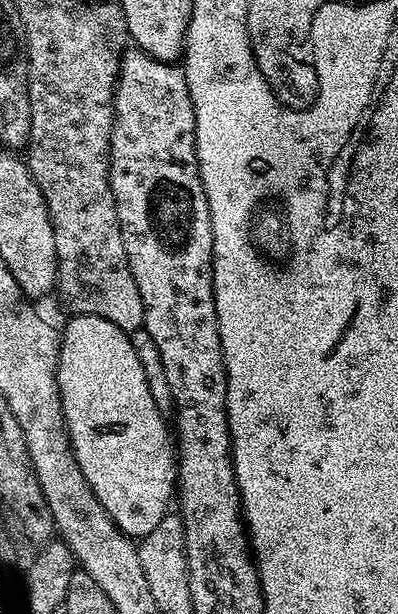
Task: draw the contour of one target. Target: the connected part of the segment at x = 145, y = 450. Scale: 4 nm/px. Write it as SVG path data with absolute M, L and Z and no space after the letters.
M74 315L69 319L73 320L67 321L65 332L63 328L60 333L61 349L57 359L57 381L59 382L61 401L63 402L63 414L69 431L69 441L75 454L75 462L79 462L79 470L83 470L83 478L87 478L91 490L95 490L95 498L99 498L103 510L107 510L107 514L116 522L119 530L130 538L143 538L147 534L151 534L151 530L155 530L155 526L159 526L159 522L163 522L163 518L170 511L169 499L172 501L175 496L177 462L170 425L169 428L165 425L166 417L159 410L159 406L155 406L155 398L151 398L151 386L147 386L147 374L143 374L143 362L139 362L139 357L135 354L135 346L130 333L124 332L119 326L115 326L115 322L107 322L107 318Z

